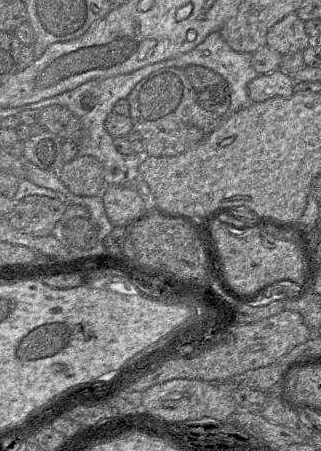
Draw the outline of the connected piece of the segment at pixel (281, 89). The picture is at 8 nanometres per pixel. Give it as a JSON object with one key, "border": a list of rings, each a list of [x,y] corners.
{"border":[[[282,69],[262,74],[247,85],[250,102],[263,102],[273,97],[290,97],[294,94],[292,76]]]}

